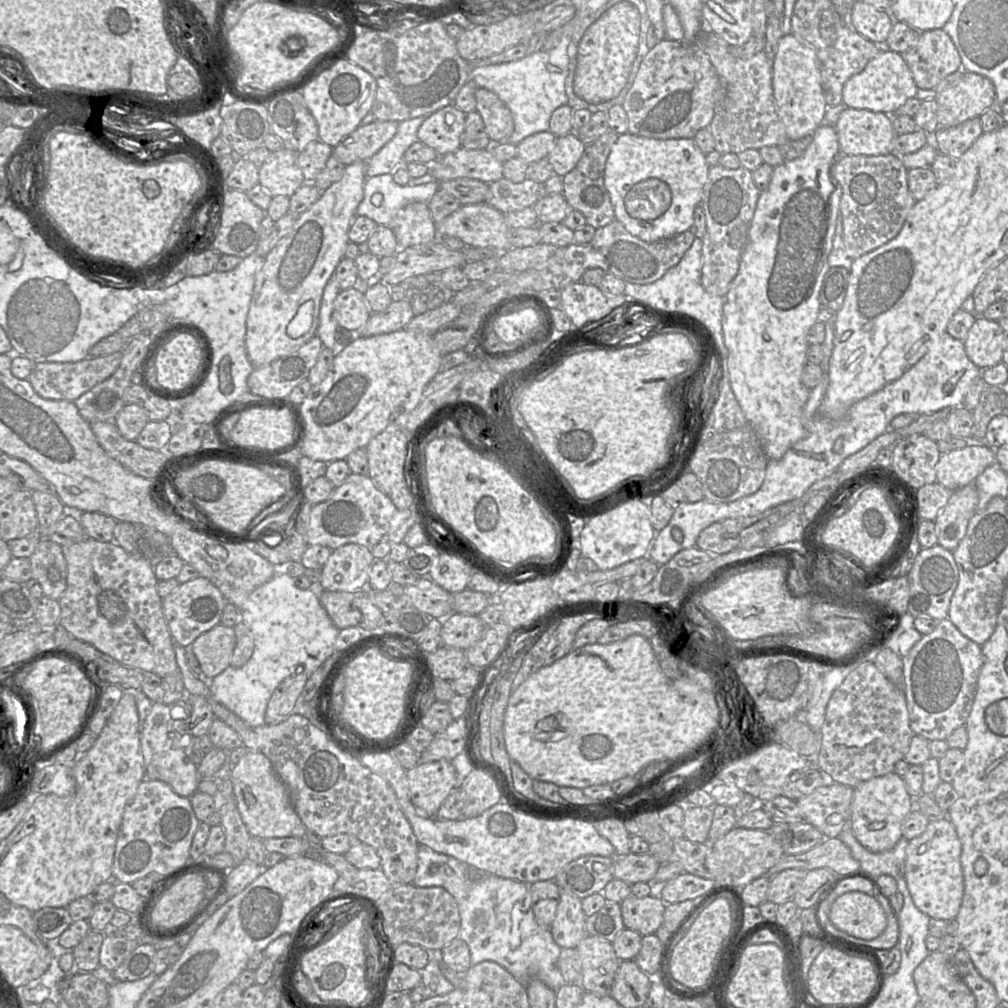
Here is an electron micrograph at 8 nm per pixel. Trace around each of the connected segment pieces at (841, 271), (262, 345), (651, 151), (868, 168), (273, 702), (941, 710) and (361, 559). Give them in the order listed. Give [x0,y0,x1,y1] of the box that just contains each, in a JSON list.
[[820,267,848,313],[245,161,366,367],[604,132,709,243],[831,154,916,259],[265,673,307,725],[902,618,982,741],[317,543,376,592]]

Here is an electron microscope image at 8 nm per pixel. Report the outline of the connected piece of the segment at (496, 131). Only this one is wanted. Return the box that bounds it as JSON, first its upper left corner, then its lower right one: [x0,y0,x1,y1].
[475,88,514,143]

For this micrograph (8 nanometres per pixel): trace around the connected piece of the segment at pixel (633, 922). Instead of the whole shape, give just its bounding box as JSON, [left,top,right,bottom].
[620,892,666,936]

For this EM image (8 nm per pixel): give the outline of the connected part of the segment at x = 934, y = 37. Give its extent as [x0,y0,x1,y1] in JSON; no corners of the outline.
[901,29,962,89]

